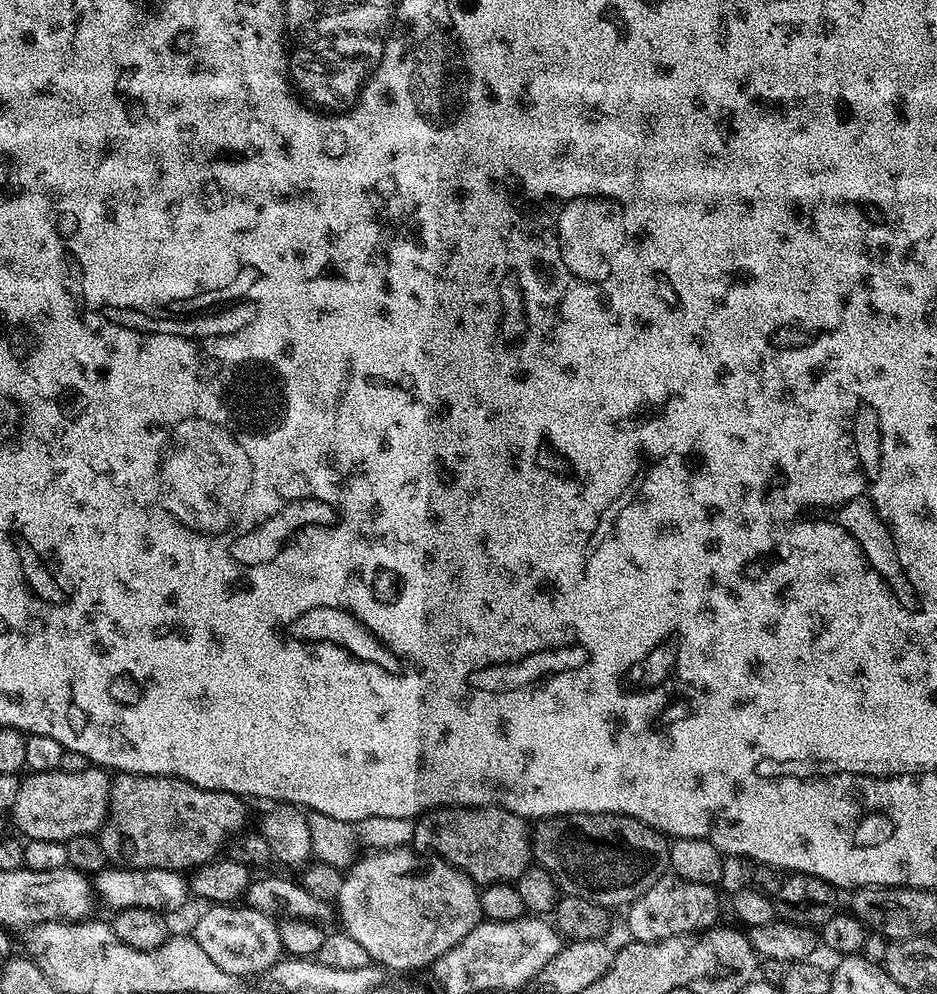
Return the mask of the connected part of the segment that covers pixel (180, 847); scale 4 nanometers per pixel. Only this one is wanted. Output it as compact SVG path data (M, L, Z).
M121 772L111 777L112 789L108 816L100 827L98 839L106 858L121 868L161 868L183 873L184 868L195 870L202 864L217 859L245 831L248 808L241 797L229 792L215 792L199 788L177 776L139 776Z

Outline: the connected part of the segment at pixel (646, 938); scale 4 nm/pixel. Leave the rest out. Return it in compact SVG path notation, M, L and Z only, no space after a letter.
M666 874L662 878L658 878L658 882L654 882L654 886L650 886L650 890L646 890L646 894L639 896L633 904L627 905L629 937L632 940L641 940L649 944L655 940L687 936L713 927L717 923L716 915L720 912L720 900L716 897L716 892L717 889L711 884L686 882L686 878L675 874Z

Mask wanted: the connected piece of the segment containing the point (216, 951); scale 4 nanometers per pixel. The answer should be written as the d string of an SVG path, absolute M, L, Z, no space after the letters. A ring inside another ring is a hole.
M218 904L205 909L196 920L194 939L216 965L226 970L226 974L237 978L256 976L259 972L261 975L281 959L280 930L273 917L262 914L251 906Z

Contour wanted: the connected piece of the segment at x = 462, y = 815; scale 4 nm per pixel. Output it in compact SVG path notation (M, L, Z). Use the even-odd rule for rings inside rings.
M437 808L415 823L411 847L422 853L431 849L440 859L465 872L477 886L512 884L534 860L529 821L505 808Z

